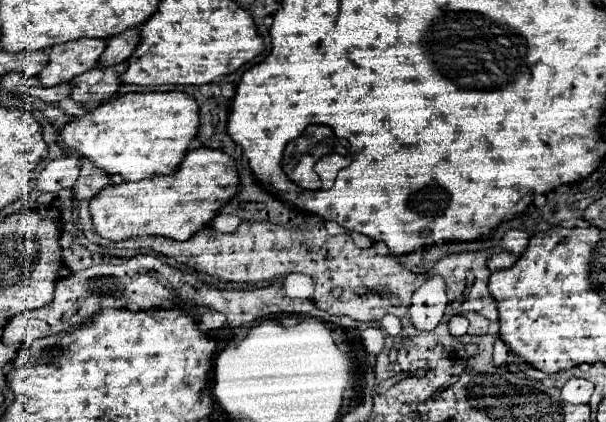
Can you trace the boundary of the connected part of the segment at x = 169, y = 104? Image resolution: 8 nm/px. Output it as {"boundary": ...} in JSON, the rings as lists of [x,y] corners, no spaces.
{"boundary":[[[141,92],[117,96],[111,102],[105,102],[99,108],[91,110],[87,116],[73,120],[59,134],[59,144],[65,152],[81,152],[87,160],[91,160],[107,174],[119,174],[125,180],[143,180],[159,174],[173,174],[189,152],[197,130],[199,106],[193,96],[185,92]]]}

